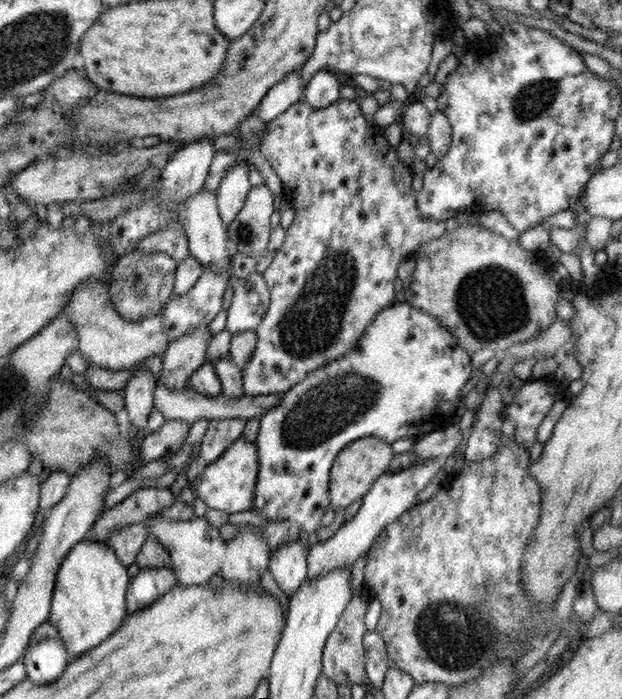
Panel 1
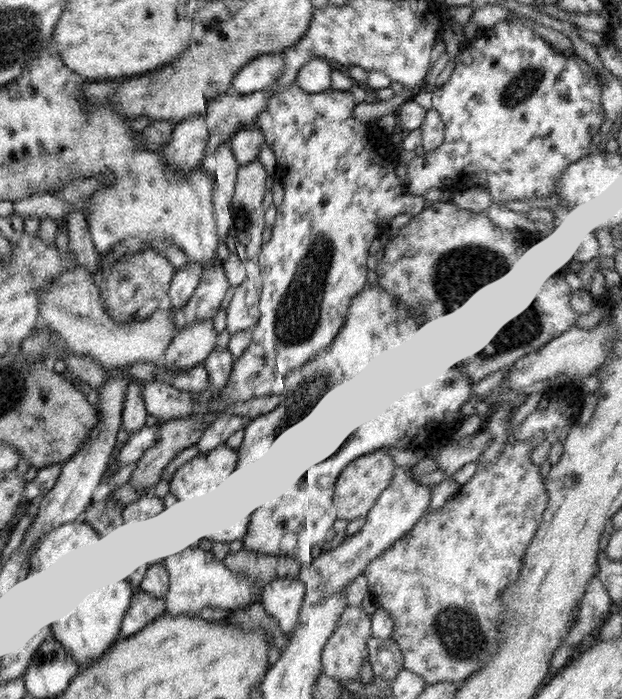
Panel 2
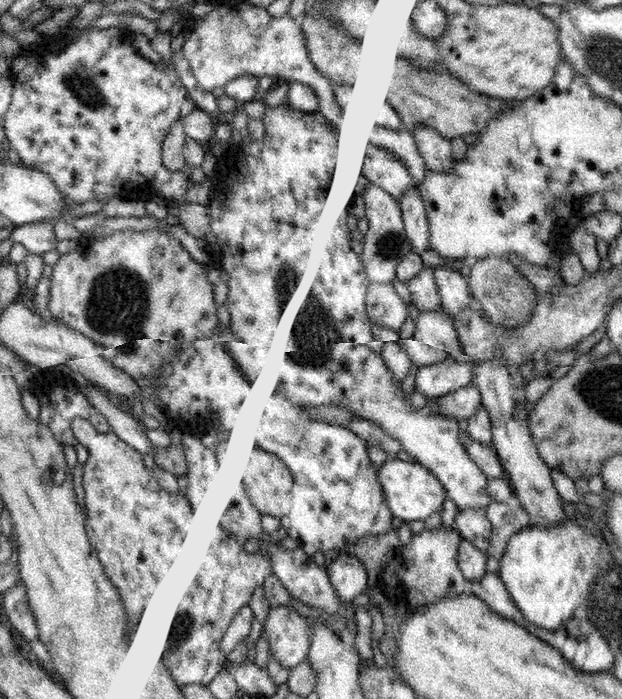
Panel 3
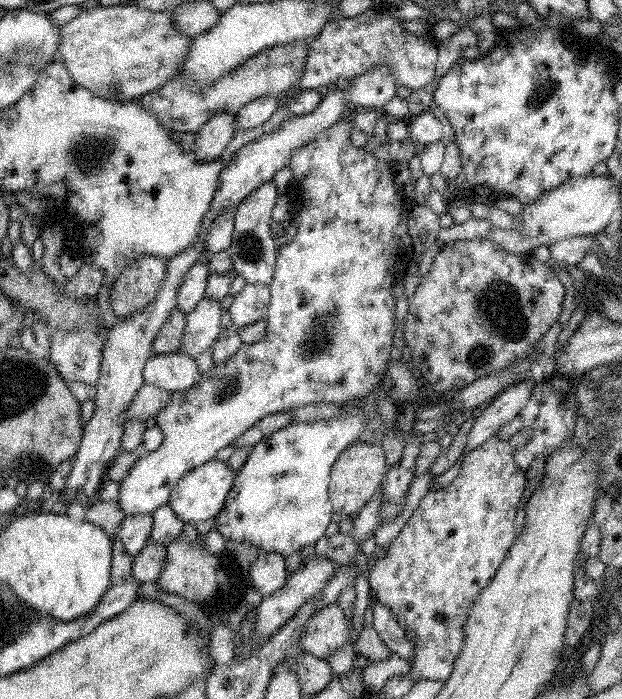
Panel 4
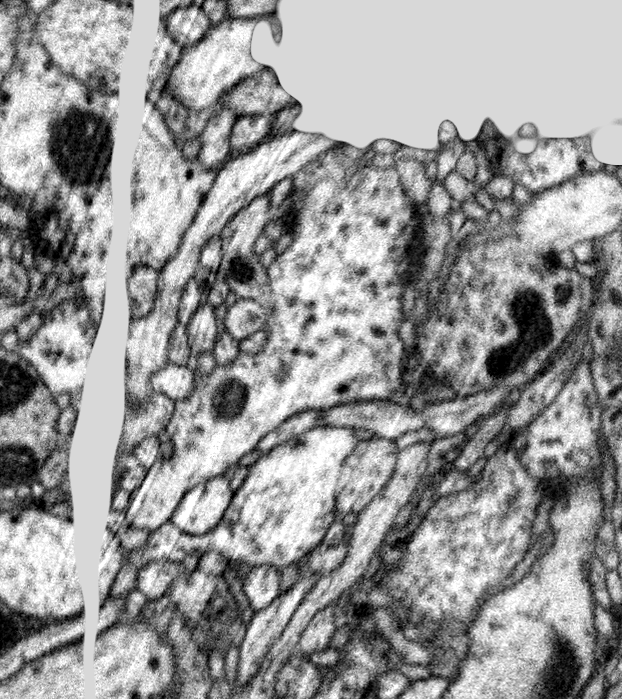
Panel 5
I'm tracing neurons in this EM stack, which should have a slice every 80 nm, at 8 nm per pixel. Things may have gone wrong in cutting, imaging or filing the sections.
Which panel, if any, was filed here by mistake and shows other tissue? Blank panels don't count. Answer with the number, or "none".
none

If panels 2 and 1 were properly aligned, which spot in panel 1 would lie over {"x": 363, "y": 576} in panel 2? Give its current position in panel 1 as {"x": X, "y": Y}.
{"x": 356, "y": 569}

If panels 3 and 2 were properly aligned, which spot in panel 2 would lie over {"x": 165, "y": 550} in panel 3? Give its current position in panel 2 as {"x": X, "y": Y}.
{"x": 444, "y": 558}

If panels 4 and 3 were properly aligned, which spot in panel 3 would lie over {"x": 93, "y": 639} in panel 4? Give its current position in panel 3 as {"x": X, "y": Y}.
{"x": 526, "y": 641}

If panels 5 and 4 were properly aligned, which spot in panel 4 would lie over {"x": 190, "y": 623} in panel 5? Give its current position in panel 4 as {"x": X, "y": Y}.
{"x": 191, "y": 611}

